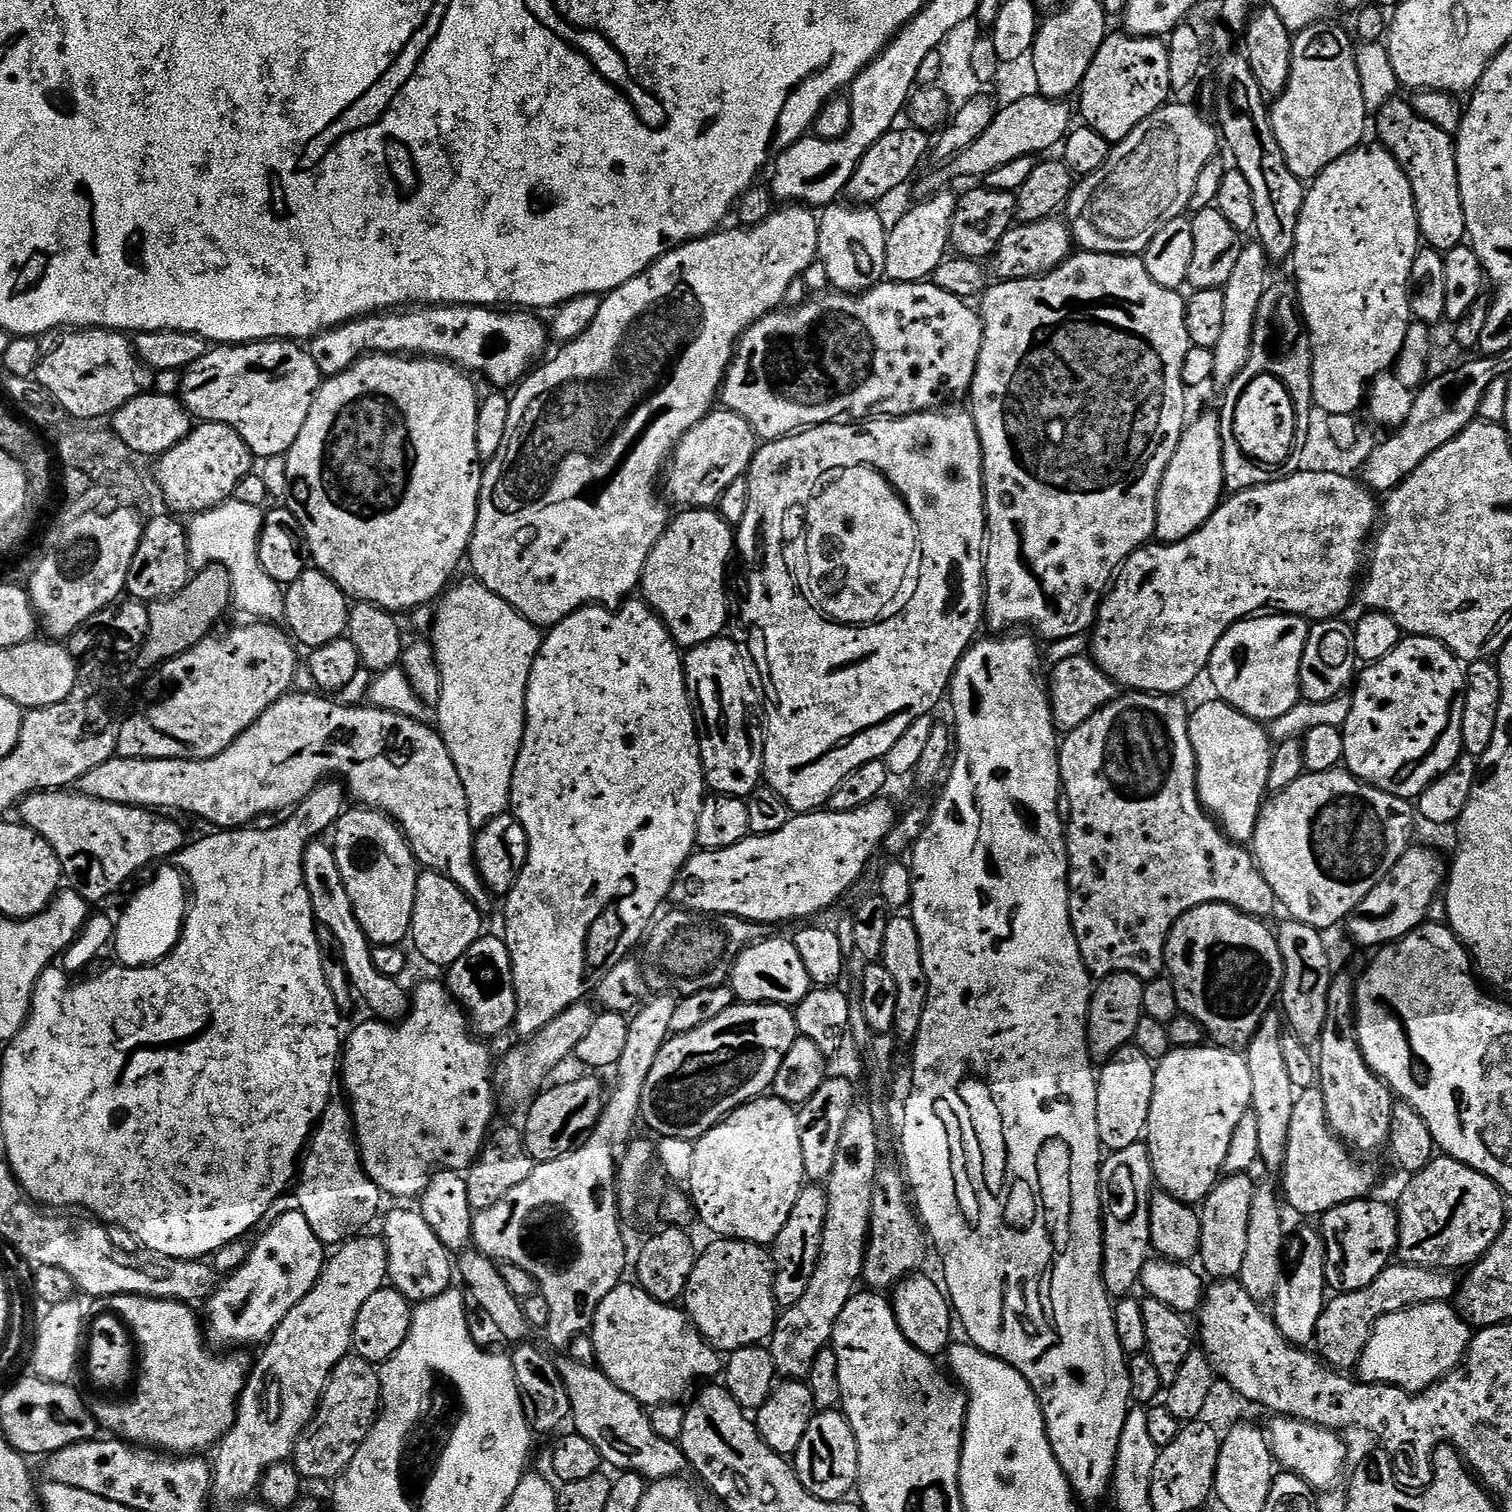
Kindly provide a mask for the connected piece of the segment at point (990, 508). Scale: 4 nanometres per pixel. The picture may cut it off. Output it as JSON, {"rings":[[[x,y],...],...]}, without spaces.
{"rings":[[[1080,250],[1080,251],[1077,251],[1077,252],[1076,252],[1076,253],[1075,253],[1075,254],[1073,254],[1073,255],[1071,255],[1071,256],[1069,256],[1069,258],[1068,258],[1068,260],[1067,260],[1067,262],[1065,262],[1065,264],[1064,264],[1064,265],[1063,265],[1063,266],[1061,266],[1061,267],[1060,267],[1060,268],[1056,268],[1056,269],[1055,269],[1055,271],[1053,271],[1053,272],[1052,272],[1052,273],[1051,273],[1051,274],[1050,274],[1050,275],[1046,275],[1046,276],[1039,276],[1039,278],[1038,278],[1038,279],[1036,279],[1036,280],[1006,280],[1006,281],[1003,281],[1003,282],[998,282],[998,283],[995,283],[995,284],[994,284],[994,285],[993,285],[993,286],[992,286],[992,287],[989,287],[989,288],[988,288],[988,289],[987,289],[987,292],[986,292],[986,295],[985,295],[985,296],[984,296],[984,297],[983,297],[983,300],[984,300],[984,299],[985,299],[985,300],[984,300],[984,308],[983,308],[983,307],[982,307],[982,319],[983,319],[983,322],[984,322],[984,342],[983,342],[983,344],[982,344],[982,354],[981,354],[981,355],[980,355],[980,362],[979,362],[979,364],[978,364],[978,370],[977,370],[977,371],[976,371],[976,377],[975,377],[975,379],[973,379],[973,380],[972,380],[972,387],[971,387],[971,389],[970,389],[970,401],[971,401],[971,400],[972,400],[972,405],[970,405],[970,411],[971,411],[971,414],[972,414],[972,416],[973,416],[973,417],[974,417],[974,418],[975,418],[975,419],[976,419],[976,429],[977,429],[977,430],[978,430],[978,434],[979,434],[979,435],[980,435],[980,448],[981,448],[981,449],[983,449],[983,451],[984,451],[984,495],[985,495],[985,497],[986,497],[986,511],[987,511],[987,514],[988,514],[988,545],[987,545],[987,548],[986,548],[986,612],[987,612],[987,616],[986,616],[986,624],[987,624],[987,627],[988,627],[988,624],[989,624],[989,626],[990,626],[990,627],[992,627],[992,628],[993,628],[993,630],[994,630],[994,631],[996,631],[996,632],[993,632],[993,633],[996,633],[996,634],[1004,634],[1004,633],[1007,633],[1007,632],[1008,632],[1008,631],[1009,631],[1009,630],[1016,630],[1016,629],[1019,629],[1019,628],[1016,628],[1016,627],[1018,627],[1018,626],[1019,626],[1019,624],[1025,624],[1025,626],[1026,626],[1026,627],[1028,627],[1028,628],[1033,628],[1033,630],[1032,630],[1032,629],[1028,629],[1028,630],[1031,630],[1031,631],[1032,631],[1032,632],[1033,632],[1033,633],[1035,633],[1035,635],[1036,635],[1036,636],[1037,636],[1037,637],[1040,637],[1040,636],[1045,636],[1045,638],[1046,638],[1046,640],[1045,640],[1045,641],[1048,641],[1048,642],[1051,642],[1051,641],[1054,641],[1054,640],[1061,640],[1061,639],[1062,639],[1062,638],[1070,638],[1070,637],[1071,637],[1071,636],[1083,636],[1083,635],[1085,635],[1085,633],[1087,633],[1087,632],[1088,632],[1088,631],[1089,631],[1089,629],[1091,629],[1091,628],[1092,628],[1092,627],[1093,627],[1093,625],[1095,625],[1095,623],[1096,623],[1096,617],[1097,617],[1097,616],[1099,616],[1099,615],[1100,615],[1100,606],[1101,606],[1101,603],[1102,603],[1102,601],[1103,601],[1103,599],[1104,599],[1104,597],[1105,597],[1105,595],[1106,595],[1106,593],[1107,593],[1107,592],[1108,592],[1108,591],[1109,591],[1109,589],[1111,589],[1111,587],[1112,587],[1112,585],[1113,585],[1113,583],[1114,583],[1114,581],[1115,581],[1115,579],[1116,579],[1116,577],[1117,577],[1117,575],[1118,575],[1118,573],[1119,573],[1119,571],[1120,571],[1120,569],[1121,569],[1121,568],[1123,568],[1123,566],[1124,566],[1124,563],[1125,563],[1125,562],[1127,562],[1127,560],[1129,560],[1129,558],[1131,558],[1131,557],[1132,557],[1132,555],[1133,555],[1133,554],[1134,554],[1134,553],[1136,553],[1136,551],[1138,551],[1138,550],[1139,550],[1139,549],[1140,549],[1140,548],[1142,548],[1142,547],[1144,547],[1144,545],[1145,545],[1145,544],[1147,544],[1147,543],[1149,543],[1149,541],[1151,541],[1151,540],[1152,540],[1152,539],[1153,539],[1153,537],[1155,537],[1155,535],[1156,535],[1156,509],[1157,509],[1157,508],[1158,508],[1158,506],[1159,506],[1159,494],[1160,494],[1160,488],[1161,488],[1161,487],[1162,487],[1162,485],[1163,485],[1163,478],[1164,478],[1164,475],[1165,475],[1165,474],[1166,474],[1166,473],[1167,473],[1167,468],[1168,468],[1168,467],[1169,467],[1169,466],[1170,466],[1170,464],[1171,464],[1171,460],[1172,460],[1172,459],[1173,459],[1173,458],[1174,458],[1174,456],[1175,456],[1175,452],[1176,452],[1176,448],[1177,448],[1177,447],[1178,447],[1178,446],[1179,446],[1179,442],[1180,442],[1180,440],[1181,440],[1181,439],[1182,439],[1182,437],[1183,437],[1183,434],[1184,434],[1184,430],[1185,430],[1185,427],[1186,427],[1186,421],[1187,421],[1187,420],[1188,420],[1188,419],[1189,419],[1189,416],[1188,416],[1188,396],[1189,396],[1189,393],[1188,393],[1188,392],[1187,392],[1187,391],[1186,391],[1186,389],[1185,389],[1185,387],[1184,387],[1184,363],[1185,363],[1185,362],[1186,362],[1186,354],[1187,354],[1187,353],[1188,353],[1188,351],[1190,351],[1190,350],[1191,350],[1191,349],[1192,349],[1192,348],[1193,348],[1193,346],[1194,346],[1194,345],[1193,345],[1193,343],[1192,343],[1192,339],[1191,339],[1191,338],[1190,338],[1190,334],[1189,334],[1189,333],[1188,333],[1188,331],[1187,331],[1187,330],[1186,330],[1186,314],[1187,314],[1187,313],[1188,313],[1188,306],[1187,306],[1187,303],[1186,303],[1186,300],[1185,300],[1185,297],[1183,297],[1183,298],[1182,298],[1182,297],[1180,297],[1180,295],[1181,295],[1181,293],[1180,293],[1180,292],[1179,292],[1179,291],[1177,291],[1177,289],[1174,289],[1174,288],[1163,288],[1163,287],[1162,287],[1162,286],[1158,286],[1158,282],[1154,282],[1154,278],[1150,278],[1150,270],[1149,270],[1149,269],[1148,269],[1148,268],[1147,268],[1147,267],[1146,267],[1146,266],[1145,266],[1145,264],[1144,264],[1144,262],[1143,262],[1143,259],[1141,259],[1141,257],[1140,257],[1140,256],[1139,256],[1139,255],[1136,255],[1136,254],[1117,254],[1117,253],[1114,253],[1114,252],[1086,252],[1086,251],[1083,251],[1083,250]]]}

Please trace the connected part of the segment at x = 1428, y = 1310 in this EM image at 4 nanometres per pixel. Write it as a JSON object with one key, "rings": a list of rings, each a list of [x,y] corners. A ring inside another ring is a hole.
{"rings":[[[1448,1302],[1420,1304],[1417,1308],[1407,1308],[1383,1316],[1372,1327],[1372,1337],[1358,1365],[1359,1379],[1366,1384],[1386,1384],[1415,1394],[1424,1392],[1451,1372],[1455,1372],[1468,1355],[1468,1345],[1472,1343],[1474,1332],[1469,1321],[1455,1307],[1452,1309],[1452,1306]]]}

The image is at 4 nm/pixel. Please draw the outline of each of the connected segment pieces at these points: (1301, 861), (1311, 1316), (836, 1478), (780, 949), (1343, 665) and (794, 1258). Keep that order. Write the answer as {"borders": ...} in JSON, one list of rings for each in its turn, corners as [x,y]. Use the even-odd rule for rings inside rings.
{"borders":[[[[1333,770],[1330,772],[1309,772],[1305,771],[1304,775],[1298,777],[1286,790],[1277,792],[1261,807],[1260,817],[1256,823],[1256,834],[1254,837],[1254,855],[1257,864],[1260,866],[1260,873],[1270,882],[1274,890],[1277,901],[1281,905],[1288,907],[1287,915],[1291,919],[1308,924],[1311,928],[1327,930],[1335,924],[1343,925],[1351,917],[1356,908],[1374,890],[1384,881],[1387,876],[1394,870],[1394,866],[1402,857],[1407,854],[1409,848],[1413,847],[1414,840],[1412,835],[1416,832],[1416,820],[1418,821],[1418,808],[1412,800],[1404,800],[1401,796],[1386,794],[1369,784],[1363,784],[1359,778],[1353,776],[1347,770]]],[[[1304,1229],[1300,1238],[1303,1246],[1300,1264],[1293,1272],[1291,1269],[1283,1284],[1278,1287],[1272,1300],[1272,1317],[1288,1341],[1300,1347],[1309,1347],[1315,1341],[1318,1319],[1328,1298],[1328,1250],[1325,1248],[1323,1235],[1317,1229]]],[[[820,1410],[813,1416],[810,1426],[806,1430],[806,1434],[802,1438],[802,1442],[798,1446],[794,1457],[794,1467],[796,1475],[800,1477],[800,1481],[806,1486],[806,1490],[810,1490],[810,1494],[814,1494],[823,1500],[842,1500],[849,1495],[848,1491],[857,1487],[860,1479],[860,1459],[858,1458],[858,1442],[852,1428],[848,1424],[848,1420],[844,1417],[843,1411],[840,1410]]],[[[791,939],[763,940],[745,948],[732,967],[730,985],[735,999],[746,1004],[801,1004],[814,987],[802,954]]],[[[1337,618],[1335,620],[1322,620],[1311,625],[1310,631],[1308,633],[1308,641],[1306,642],[1306,650],[1302,654],[1302,666],[1300,667],[1300,690],[1305,701],[1309,700],[1312,704],[1328,704],[1331,700],[1336,700],[1344,691],[1351,689],[1353,687],[1354,681],[1358,676],[1358,657],[1356,654],[1356,629],[1351,623],[1347,624],[1347,619]]],[[[820,1186],[805,1187],[804,1191],[800,1193],[786,1226],[774,1241],[774,1247],[770,1252],[776,1274],[774,1294],[777,1305],[781,1309],[797,1304],[802,1298],[802,1294],[806,1294],[806,1286],[810,1286],[810,1278],[814,1278],[814,1270],[820,1261],[824,1219],[827,1213],[828,1198],[825,1189]]]]}

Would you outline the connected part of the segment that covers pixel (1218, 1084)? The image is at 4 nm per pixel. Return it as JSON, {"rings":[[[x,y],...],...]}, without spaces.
{"rings":[[[1173,1047],[1172,1052],[1156,1064],[1156,1086],[1146,1133],[1152,1169],[1156,1172],[1155,1183],[1174,1198],[1193,1206],[1203,1205],[1220,1183],[1234,1130],[1238,1130],[1238,1124],[1253,1107],[1254,1078],[1251,1077],[1247,1055],[1230,1048],[1208,1047]]]}

